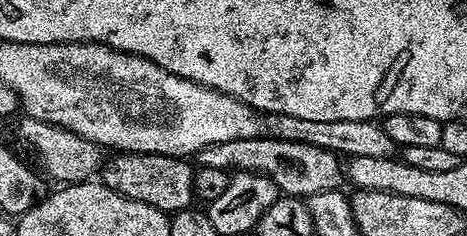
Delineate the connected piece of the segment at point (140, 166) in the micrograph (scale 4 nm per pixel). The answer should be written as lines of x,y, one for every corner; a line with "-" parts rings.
119,152
106,159
101,181
114,194
120,194
129,200
137,200
141,204
149,204
170,216
179,210
188,209
196,201
195,170
191,164
185,158

